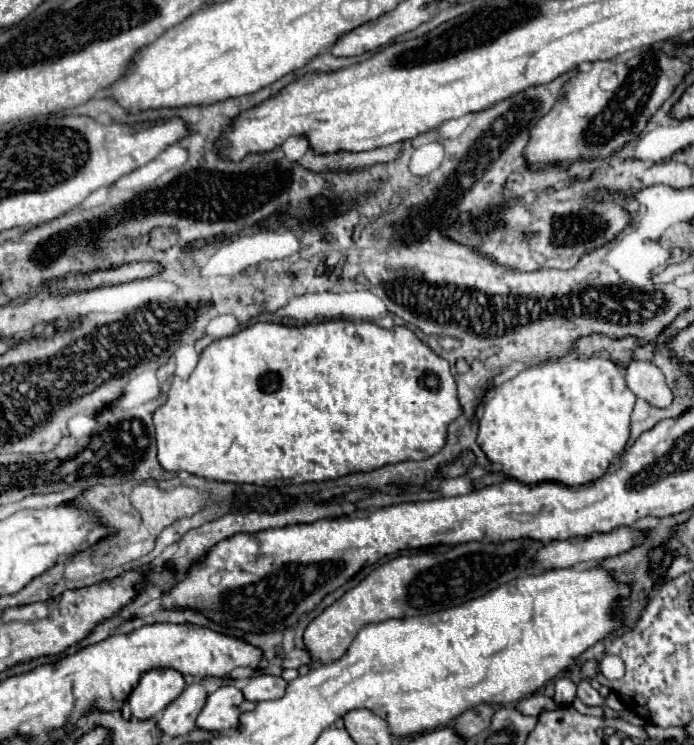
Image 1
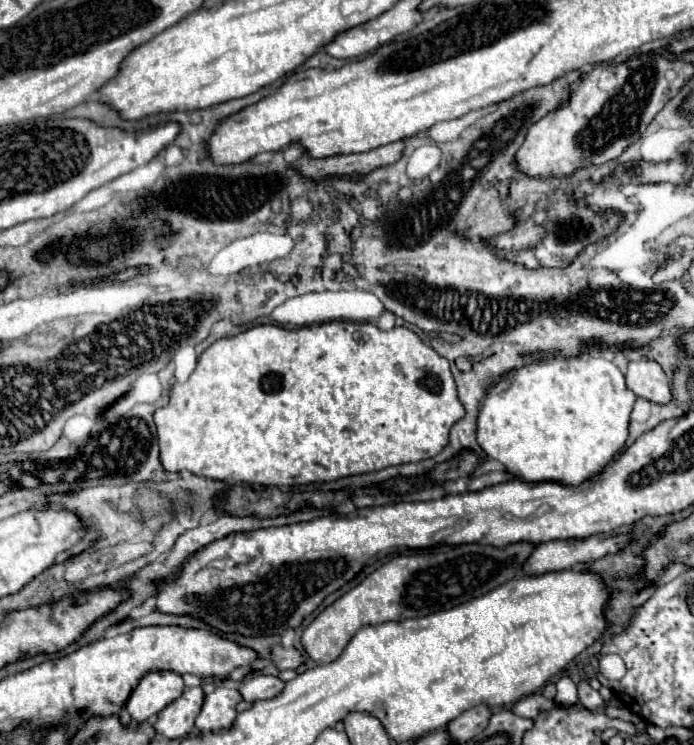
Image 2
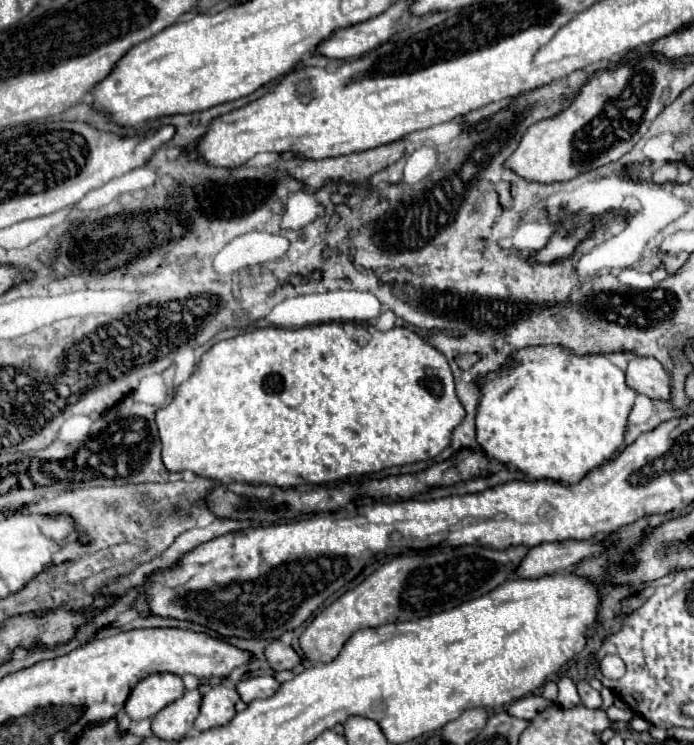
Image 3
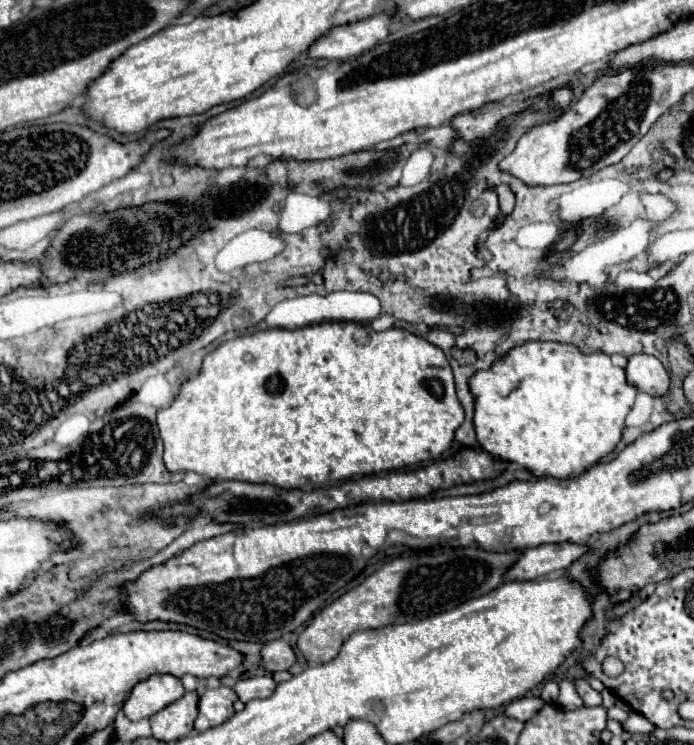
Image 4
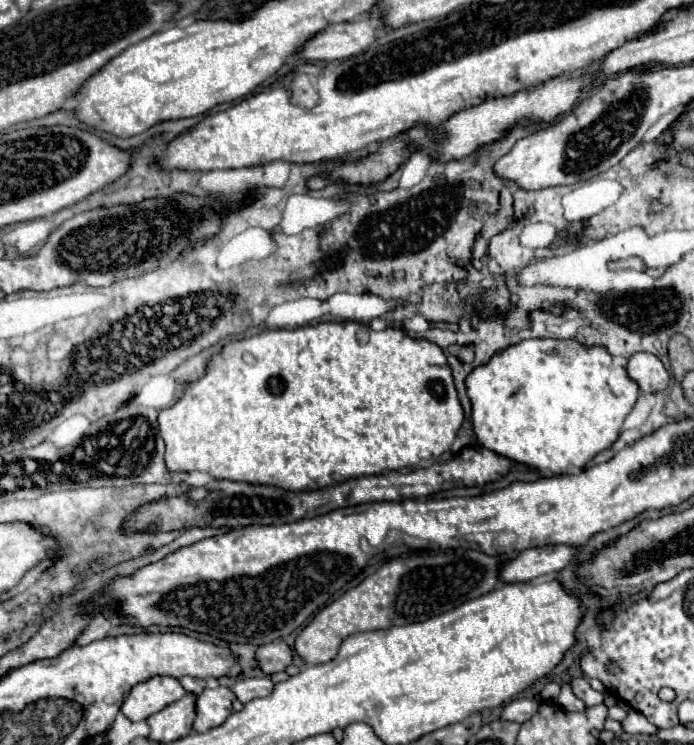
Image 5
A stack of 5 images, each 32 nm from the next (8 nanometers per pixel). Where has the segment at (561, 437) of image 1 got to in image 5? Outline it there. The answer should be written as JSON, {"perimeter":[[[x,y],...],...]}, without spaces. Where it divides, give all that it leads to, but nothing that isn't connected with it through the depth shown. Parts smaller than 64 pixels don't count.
{"perimeter":[[[536,338],[536,340],[522,340],[520,344],[514,344],[506,350],[502,350],[500,354],[496,354],[486,366],[480,366],[480,368],[474,368],[472,374],[466,378],[466,388],[468,388],[468,396],[472,400],[472,424],[474,424],[474,434],[478,438],[478,442],[492,450],[494,454],[498,456],[504,456],[512,462],[518,462],[518,464],[524,464],[524,466],[530,466],[538,472],[550,472],[554,476],[562,476],[562,474],[568,474],[570,468],[578,468],[578,470],[584,470],[584,466],[588,462],[592,462],[602,450],[608,450],[612,448],[612,444],[618,440],[620,436],[620,430],[622,430],[622,424],[624,424],[624,418],[628,416],[628,412],[632,410],[636,398],[638,398],[638,384],[632,382],[626,374],[626,368],[618,368],[612,364],[612,356],[600,348],[600,346],[594,346],[594,348],[586,348],[574,340],[542,340],[542,338]]]}

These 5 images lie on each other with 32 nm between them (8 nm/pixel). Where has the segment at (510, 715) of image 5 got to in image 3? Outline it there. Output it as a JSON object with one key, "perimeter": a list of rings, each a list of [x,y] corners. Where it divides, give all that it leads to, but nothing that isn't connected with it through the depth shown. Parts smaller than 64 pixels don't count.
{"perimeter":[[[532,694],[532,696],[526,696],[526,698],[516,700],[516,702],[508,708],[508,712],[510,712],[512,716],[516,716],[516,718],[532,720],[538,712],[546,710],[548,706],[552,706],[550,700],[546,700],[544,696],[536,696],[536,694]]]}

